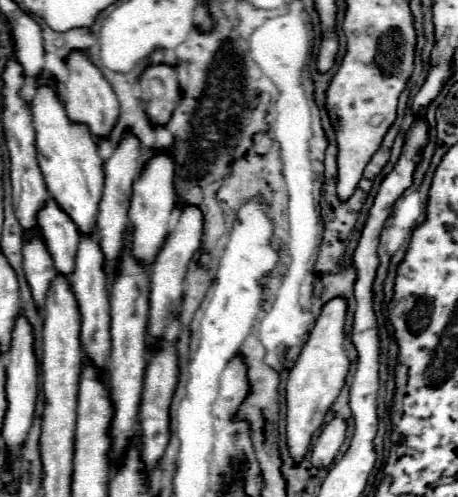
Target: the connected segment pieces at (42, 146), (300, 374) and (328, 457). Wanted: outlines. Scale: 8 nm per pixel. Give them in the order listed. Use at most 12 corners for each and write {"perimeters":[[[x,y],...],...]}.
{"perimeters":[[[52,84],[30,102],[50,196],[96,228],[104,174]],[[346,298],[322,306],[286,384],[286,438],[300,462],[350,360]],[[334,416],[312,446],[310,462],[328,468],[344,440],[346,420]]]}

